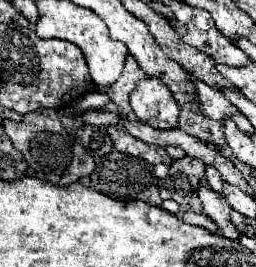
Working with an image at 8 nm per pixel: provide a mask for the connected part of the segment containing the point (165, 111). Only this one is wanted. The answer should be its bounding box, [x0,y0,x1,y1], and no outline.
[131,77,179,129]

